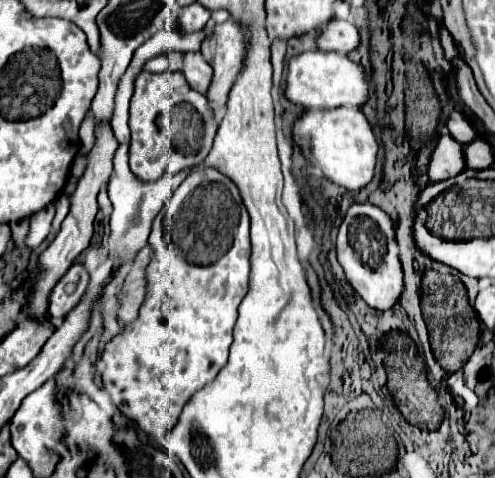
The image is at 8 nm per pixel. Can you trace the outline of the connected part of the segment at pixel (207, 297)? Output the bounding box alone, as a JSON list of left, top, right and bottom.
[101,168,249,436]

